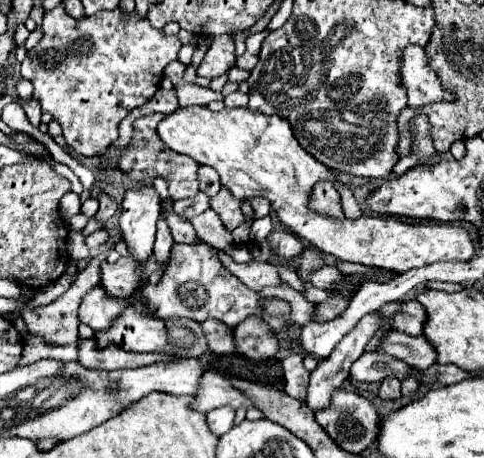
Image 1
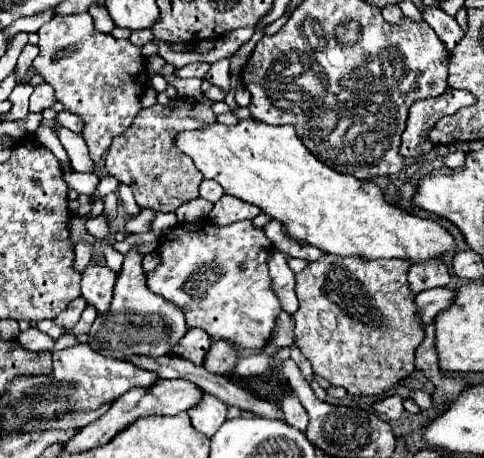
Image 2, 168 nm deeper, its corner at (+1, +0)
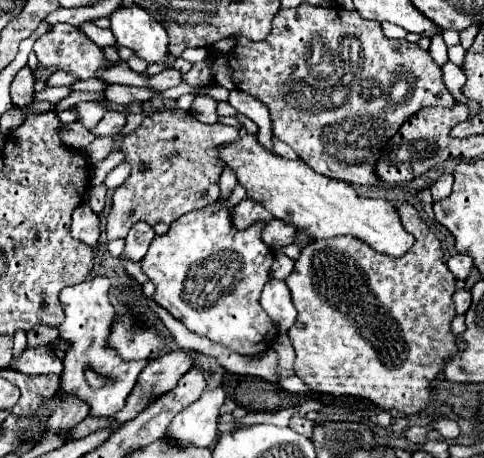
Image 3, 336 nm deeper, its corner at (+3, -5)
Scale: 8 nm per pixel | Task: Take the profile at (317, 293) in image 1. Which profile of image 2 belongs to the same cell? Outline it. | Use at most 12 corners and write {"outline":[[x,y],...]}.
{"outline":[[272,249],[268,257],[272,291],[282,311],[294,315],[298,299],[290,257]]}

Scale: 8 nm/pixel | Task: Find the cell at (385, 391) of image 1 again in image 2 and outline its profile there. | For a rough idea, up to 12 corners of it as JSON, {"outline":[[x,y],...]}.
{"outline":[[390,395],[376,401],[374,411],[398,419],[404,411],[402,397]]}

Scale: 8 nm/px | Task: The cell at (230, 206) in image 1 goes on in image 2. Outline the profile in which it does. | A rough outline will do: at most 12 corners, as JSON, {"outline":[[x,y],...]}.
{"outline":[[188,201],[176,209],[180,223],[196,223],[210,215],[214,203]]}

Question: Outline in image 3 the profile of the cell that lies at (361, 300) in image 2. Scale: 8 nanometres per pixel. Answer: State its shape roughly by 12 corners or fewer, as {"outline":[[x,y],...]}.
{"outline":[[412,204],[400,258],[310,242],[286,280],[312,392],[410,416],[456,352]]}

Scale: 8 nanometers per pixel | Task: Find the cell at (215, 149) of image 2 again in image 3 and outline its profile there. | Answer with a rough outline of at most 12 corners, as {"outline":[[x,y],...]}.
{"outline":[[218,146],[250,200],[310,242],[354,236],[400,258],[414,246],[390,200],[362,198],[266,150]]}

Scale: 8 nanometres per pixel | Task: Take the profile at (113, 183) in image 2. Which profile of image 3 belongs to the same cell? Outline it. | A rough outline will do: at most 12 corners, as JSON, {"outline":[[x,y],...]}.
{"outline":[[122,162],[108,172],[104,180],[108,190],[128,178],[130,164]]}

